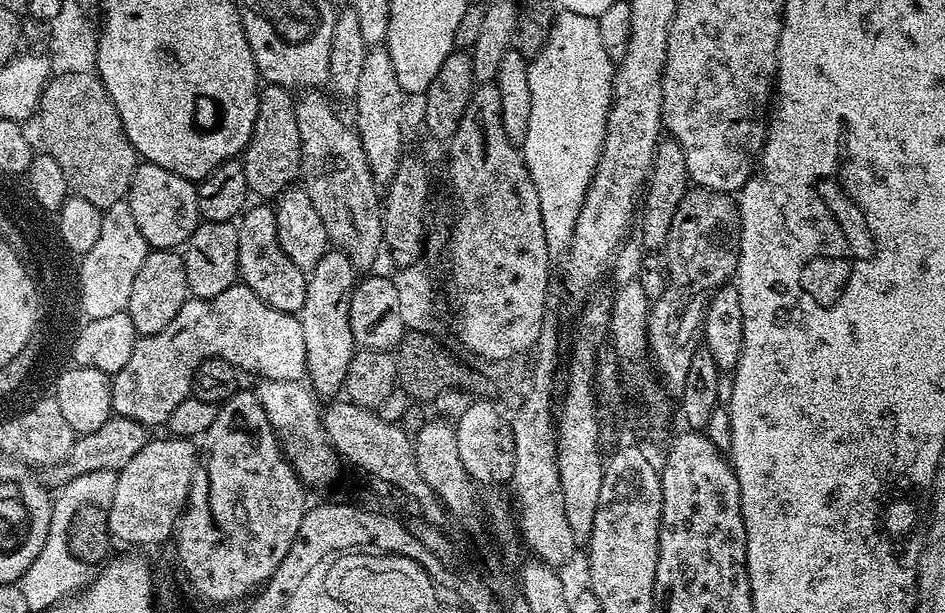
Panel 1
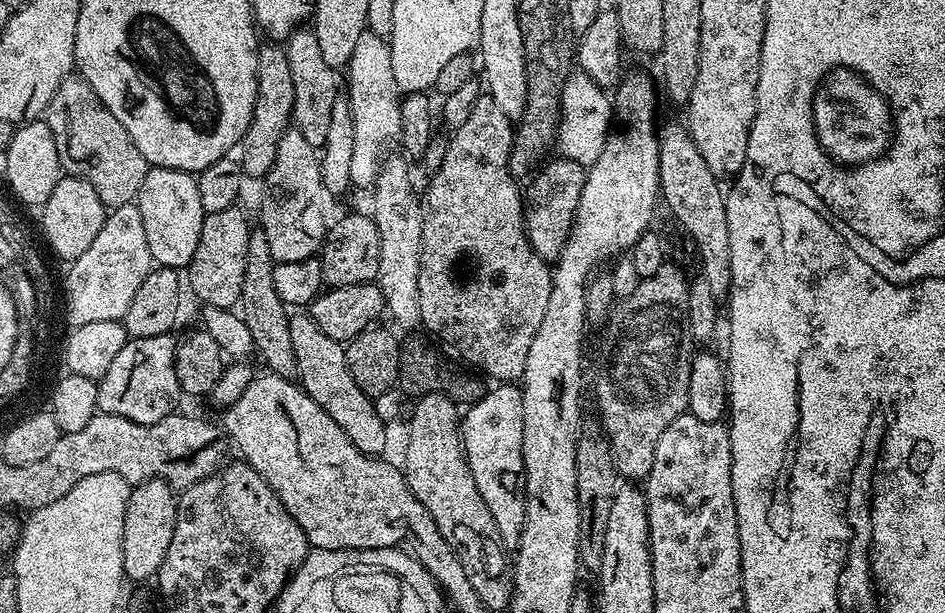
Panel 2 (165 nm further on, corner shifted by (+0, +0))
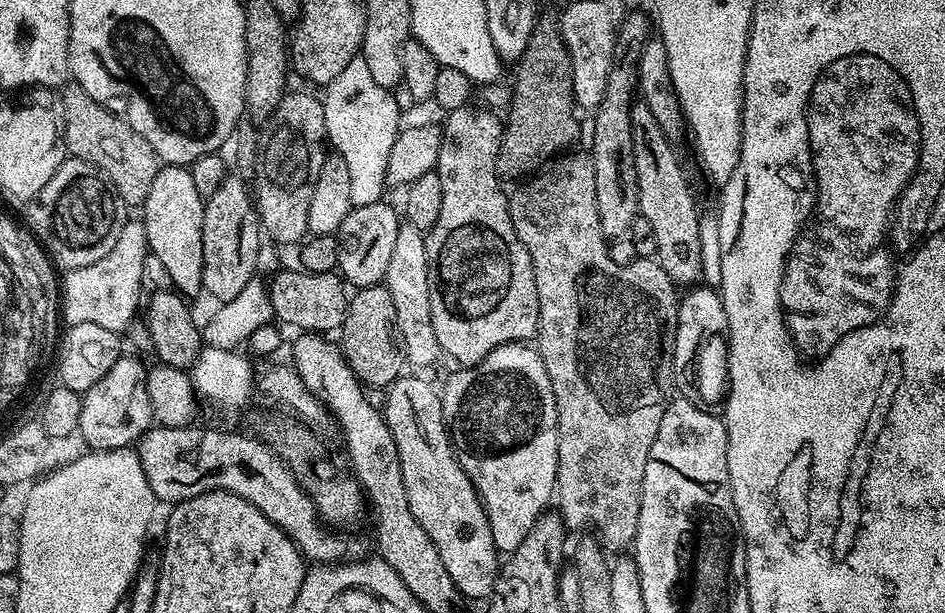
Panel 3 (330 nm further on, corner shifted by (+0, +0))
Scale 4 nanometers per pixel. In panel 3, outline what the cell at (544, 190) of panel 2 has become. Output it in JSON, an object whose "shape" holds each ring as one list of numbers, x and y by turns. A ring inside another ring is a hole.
{"shape":[[573,151,571,154,561,155,559,158,553,159,543,170,537,171,531,178,525,179,519,185,520,189,516,193,511,193,508,196,508,213,510,214,510,222,514,226,514,234,518,234,518,238,522,242,522,246,526,246,526,250,530,254,530,262,534,270,534,282,538,286,538,310,540,311,540,328,537,330,534,337,535,347,538,349,542,362,546,366,546,374,552,383,554,390,554,398,556,399,556,429,558,430,558,466,556,467,556,490,554,493,555,503,560,503,558,509,559,515,562,517,563,523,569,529,572,528,576,532,584,532,587,528,593,528,595,539,598,541,601,548,609,554,620,554,625,551,624,548,633,543,638,530,638,510,640,509,640,499,642,498,642,478,646,474,646,462,650,458,650,446,654,446,654,438,658,438,658,426,662,422,662,414,666,414,666,406,674,398,674,385,672,383,672,355,674,354,674,334,678,326,678,310,680,309,681,293,678,291,677,285,673,284,672,279,666,274,666,270,662,270,659,260,655,258,645,259,643,262,635,262,630,265,613,264,610,267,609,263,609,241,605,239,604,234,599,226,598,203,595,197,595,180,594,180,594,162,591,155,587,151]]}

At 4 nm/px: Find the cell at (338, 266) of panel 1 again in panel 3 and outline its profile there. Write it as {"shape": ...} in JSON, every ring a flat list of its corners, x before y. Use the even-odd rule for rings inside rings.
{"shape":[[388,202,352,208,338,231,338,272,349,285,368,288,383,281,386,266,390,266,390,254,394,254,394,238,398,234,402,216]]}

